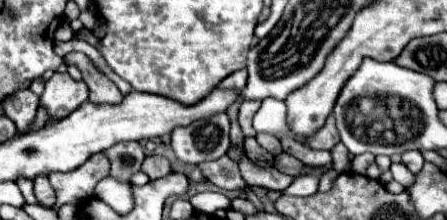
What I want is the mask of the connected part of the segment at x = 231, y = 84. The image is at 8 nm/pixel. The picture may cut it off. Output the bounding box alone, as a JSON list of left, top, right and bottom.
[218,70,246,88]

